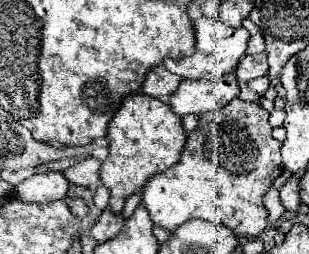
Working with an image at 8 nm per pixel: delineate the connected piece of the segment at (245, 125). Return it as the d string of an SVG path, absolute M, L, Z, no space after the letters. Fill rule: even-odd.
M239 97L229 101L221 111L211 111L199 117L199 127L187 135L185 149L179 163L161 175L153 175L143 189L143 205L155 225L173 231L187 219L207 219L221 223L233 231L235 237L257 237L267 227L267 209L263 207L263 193L271 187L277 175L283 171L281 143L271 137L269 113L257 103L241 101Z

